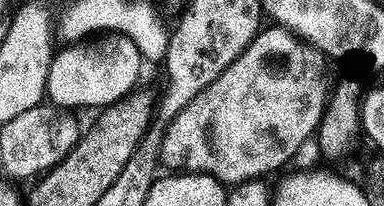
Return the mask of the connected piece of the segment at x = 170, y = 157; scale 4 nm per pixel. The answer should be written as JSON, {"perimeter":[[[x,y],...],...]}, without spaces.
{"perimeter":[[[272,25],[272,28],[261,30],[260,34],[249,45],[245,52],[212,85],[201,93],[201,95],[189,105],[189,107],[182,112],[172,124],[168,127],[167,131],[163,132],[162,142],[158,147],[158,155],[169,168],[167,169],[172,173],[205,173],[213,175],[225,185],[239,185],[241,183],[251,183],[253,181],[261,180],[264,175],[270,175],[274,171],[283,172],[288,162],[307,145],[313,142],[314,136],[320,128],[320,123],[323,121],[324,111],[328,108],[330,98],[330,87],[328,91],[328,67],[326,56],[324,52],[316,50],[316,48],[305,42],[299,35],[291,32],[286,27],[279,25]]]}

